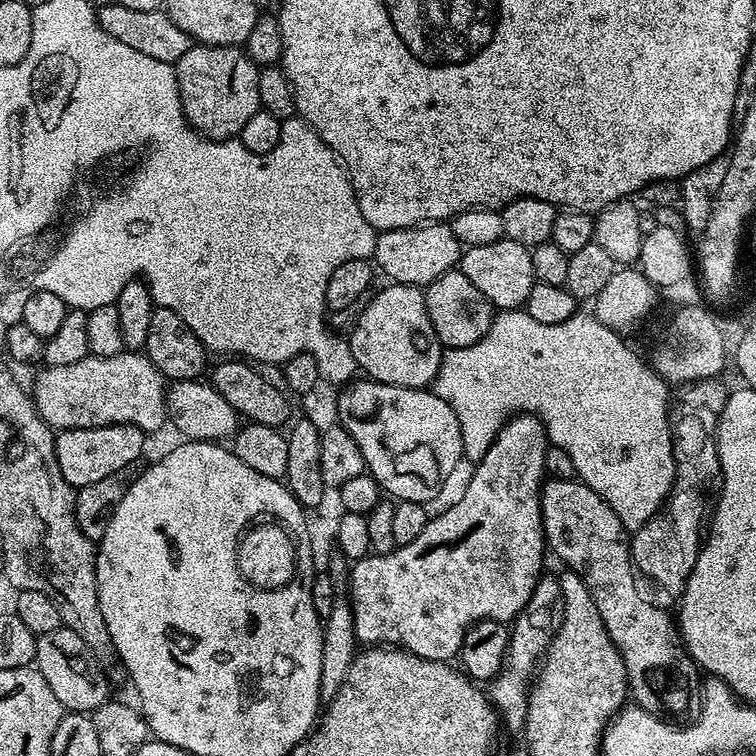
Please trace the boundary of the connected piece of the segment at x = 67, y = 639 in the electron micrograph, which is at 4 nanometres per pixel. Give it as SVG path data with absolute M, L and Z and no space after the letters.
M61 626L49 633L42 633L36 637L36 671L46 678L46 686L54 690L54 698L68 712L83 712L90 714L98 706L102 706L110 699L110 681L92 659L90 650L74 630Z

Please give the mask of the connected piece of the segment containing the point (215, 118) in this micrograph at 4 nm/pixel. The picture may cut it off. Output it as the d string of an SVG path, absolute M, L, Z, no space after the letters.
M193 43L182 58L174 65L176 81L180 91L180 101L184 107L184 116L188 123L207 140L230 140L239 137L242 126L255 112L261 111L258 98L258 74L260 68L248 57L243 47L214 46L213 44Z

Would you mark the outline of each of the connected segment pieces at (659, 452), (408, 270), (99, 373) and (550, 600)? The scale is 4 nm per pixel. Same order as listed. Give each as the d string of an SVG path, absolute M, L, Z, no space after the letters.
M504 310L493 315L490 330L474 346L462 346L461 348L450 348L444 353L444 361L440 364L440 369L434 381L434 391L438 398L442 398L454 410L458 418L458 426L462 430L462 446L464 456L469 461L481 460L490 450L498 430L507 420L512 419L517 414L531 414L537 416L548 429L548 438L553 448L566 450L570 454L570 459L574 461L574 470L577 477L584 481L590 490L594 490L618 514L620 521L624 523L625 529L635 530L643 527L645 523L661 511L662 505L668 498L675 480L675 454L673 448L672 422L670 419L670 398L668 402L669 385L662 377L652 369L651 363L647 359L640 360L640 356L631 348L624 344L625 337L621 333L608 329L602 322L596 320L592 314L577 314L569 318L566 322L559 322L557 325L547 325L536 322L525 310Z
M433 222L415 228L380 232L376 238L374 264L389 276L387 279L391 283L427 286L444 272L453 271L459 265L461 255L460 243L458 238L454 238L451 227L444 222Z
M125 350L114 358L90 354L74 366L45 367L43 371L30 395L38 414L53 430L133 424L152 434L168 420L165 377L139 351Z
M541 575L532 591L530 602L526 602L524 611L511 621L508 637L508 653L504 659L502 670L487 685L486 691L497 717L505 729L516 734L523 733L528 709L528 690L536 678L536 673L543 661L544 653L551 646L553 638L564 621L564 603L562 602L562 586L555 575Z

